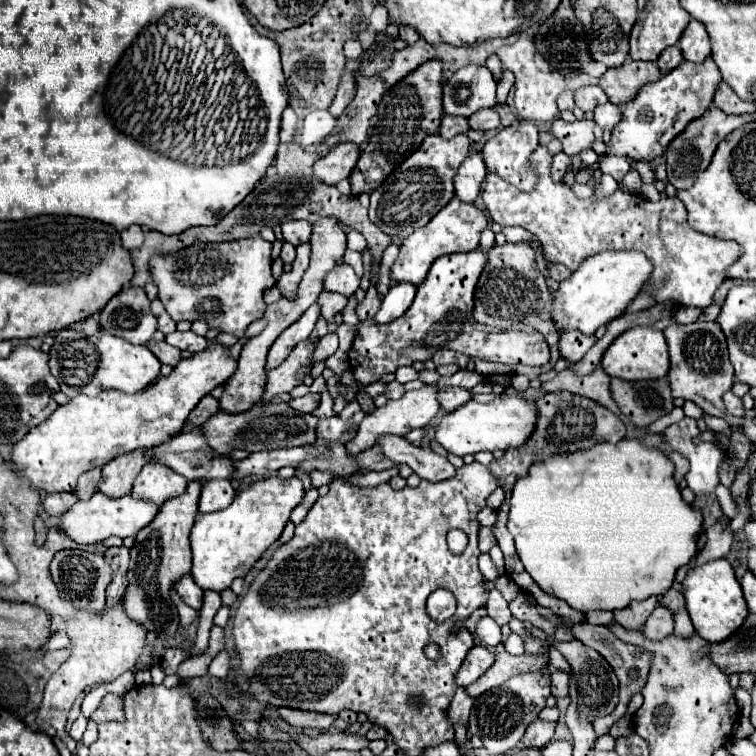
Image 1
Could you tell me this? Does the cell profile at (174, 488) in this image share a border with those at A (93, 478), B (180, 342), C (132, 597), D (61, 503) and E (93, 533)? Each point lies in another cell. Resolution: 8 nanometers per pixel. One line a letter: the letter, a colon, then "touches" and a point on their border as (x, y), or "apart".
A: apart
B: apart
C: touches (176, 495)
D: apart
E: touches (144, 499)

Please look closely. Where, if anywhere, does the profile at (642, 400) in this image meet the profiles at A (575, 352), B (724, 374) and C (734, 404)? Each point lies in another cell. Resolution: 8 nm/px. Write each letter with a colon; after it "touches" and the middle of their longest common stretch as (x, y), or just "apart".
A: apart
B: touches (670, 388)
C: apart

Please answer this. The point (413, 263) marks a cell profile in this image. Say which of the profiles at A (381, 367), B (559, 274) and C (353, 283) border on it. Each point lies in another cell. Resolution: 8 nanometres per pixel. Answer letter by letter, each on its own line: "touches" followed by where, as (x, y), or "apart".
A: touches (440, 257)
B: apart
C: apart

